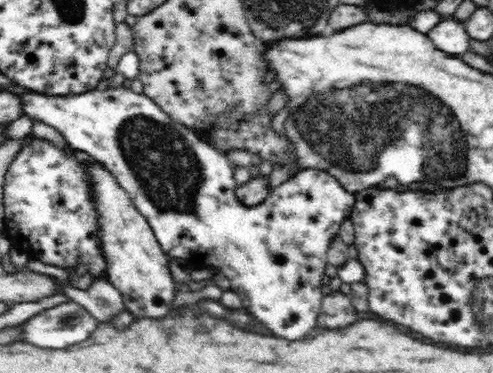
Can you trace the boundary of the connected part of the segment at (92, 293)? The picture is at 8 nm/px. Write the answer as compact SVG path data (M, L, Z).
M56 278L52 279L56 281L56 285L60 285L66 297L82 305L99 322L106 323L116 314L126 310L121 292L110 281L99 280L91 284L88 289L82 290L75 284L66 284L66 280L61 283Z

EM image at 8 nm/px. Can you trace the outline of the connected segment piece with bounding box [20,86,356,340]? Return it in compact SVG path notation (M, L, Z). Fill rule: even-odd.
M124 86L108 87L108 90L94 89L92 92L86 92L86 94L64 96L36 94L36 91L29 90L20 96L20 103L20 111L23 111L24 115L56 128L62 136L68 139L68 143L72 147L88 152L101 167L112 174L112 177L117 180L117 184L124 188L124 191L131 197L132 203L138 209L138 212L149 222L149 226L152 228L160 246L164 249L164 253L174 258L198 260L201 267L207 267L208 265L217 267L217 270L230 280L231 290L236 291L238 296L241 297L242 310L251 317L258 318L266 328L270 328L274 332L274 336L282 336L286 340L300 340L300 336L306 336L316 326L316 316L320 314L322 300L325 298L320 288L323 285L322 278L326 274L326 265L329 264L327 252L334 238L339 235L344 220L351 216L356 203L355 194L349 192L348 188L344 188L344 185L341 185L336 177L332 177L331 174L320 169L304 169L303 172L298 172L292 180L282 182L261 204L246 206L240 203L238 197L236 197L236 187L238 185L236 185L234 179L235 166L230 163L227 155L216 150L211 144L200 142L195 132L185 128L183 124L173 122L167 113L161 110L160 106L145 94L136 94L132 89Z

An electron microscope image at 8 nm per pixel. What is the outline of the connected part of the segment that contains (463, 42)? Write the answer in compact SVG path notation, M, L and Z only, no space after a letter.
M445 18L427 32L436 48L449 55L463 55L469 51L470 35L462 22L455 18Z

